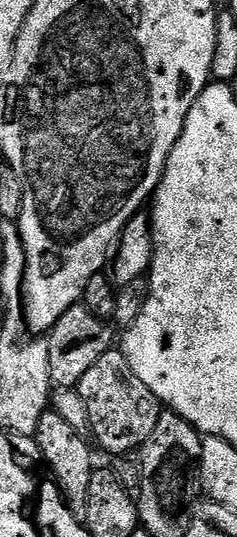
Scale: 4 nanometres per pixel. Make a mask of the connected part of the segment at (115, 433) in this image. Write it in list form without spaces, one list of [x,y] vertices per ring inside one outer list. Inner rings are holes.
[[[112,347],[108,353],[101,355],[101,359],[85,371],[85,379],[81,379],[77,388],[85,403],[90,436],[93,441],[95,436],[94,444],[99,444],[105,452],[110,455],[130,454],[142,447],[149,435],[153,435],[161,402],[155,398],[153,391],[149,391],[149,387],[145,387],[145,383],[141,383],[141,379],[137,379],[133,367],[129,367],[129,359],[118,348]]]

